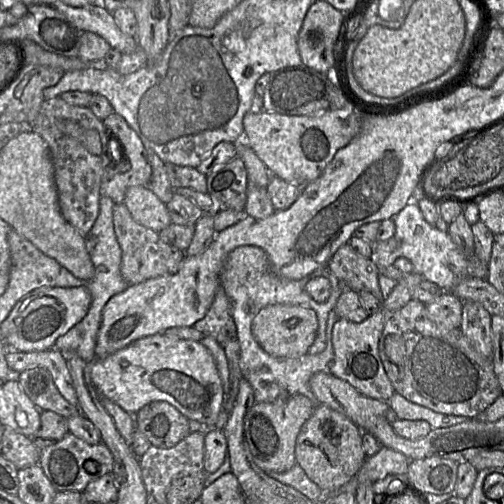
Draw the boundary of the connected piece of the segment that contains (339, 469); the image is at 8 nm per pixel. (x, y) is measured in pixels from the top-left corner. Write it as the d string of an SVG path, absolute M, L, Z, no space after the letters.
M318 404L297 436L296 463L324 493L334 493L357 474L367 458L362 447L362 435L363 431L348 417Z

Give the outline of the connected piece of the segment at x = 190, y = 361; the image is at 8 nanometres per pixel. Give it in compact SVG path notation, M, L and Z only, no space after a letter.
M164 332L137 339L123 349L116 351L106 358L95 359L93 362L91 362L91 380L100 396L113 401L130 414L137 413L142 407L153 401L166 401L177 408L185 417L190 420L190 422L198 422L203 426L204 429L213 428L218 419L219 413L221 412L222 403L225 398L219 371L211 352L202 343L200 343L200 341L181 339L176 336L169 336Z

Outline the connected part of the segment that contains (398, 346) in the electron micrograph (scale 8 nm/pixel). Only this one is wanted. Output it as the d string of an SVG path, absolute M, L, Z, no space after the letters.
M411 299L399 310L385 311L379 355L396 393L410 402L438 413L476 418L503 394L492 359L485 358L477 352L460 328L439 329L428 318L426 304L419 300Z

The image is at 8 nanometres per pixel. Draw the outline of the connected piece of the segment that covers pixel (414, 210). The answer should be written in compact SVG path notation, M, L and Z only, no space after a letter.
M407 203L388 219L392 219L395 224L396 247L390 253L393 263L400 257L408 259L413 265L413 273L437 284L444 292L452 292L454 286L467 277L487 279L488 264L483 263L475 254L465 255L447 231L435 228L424 219L417 203Z

